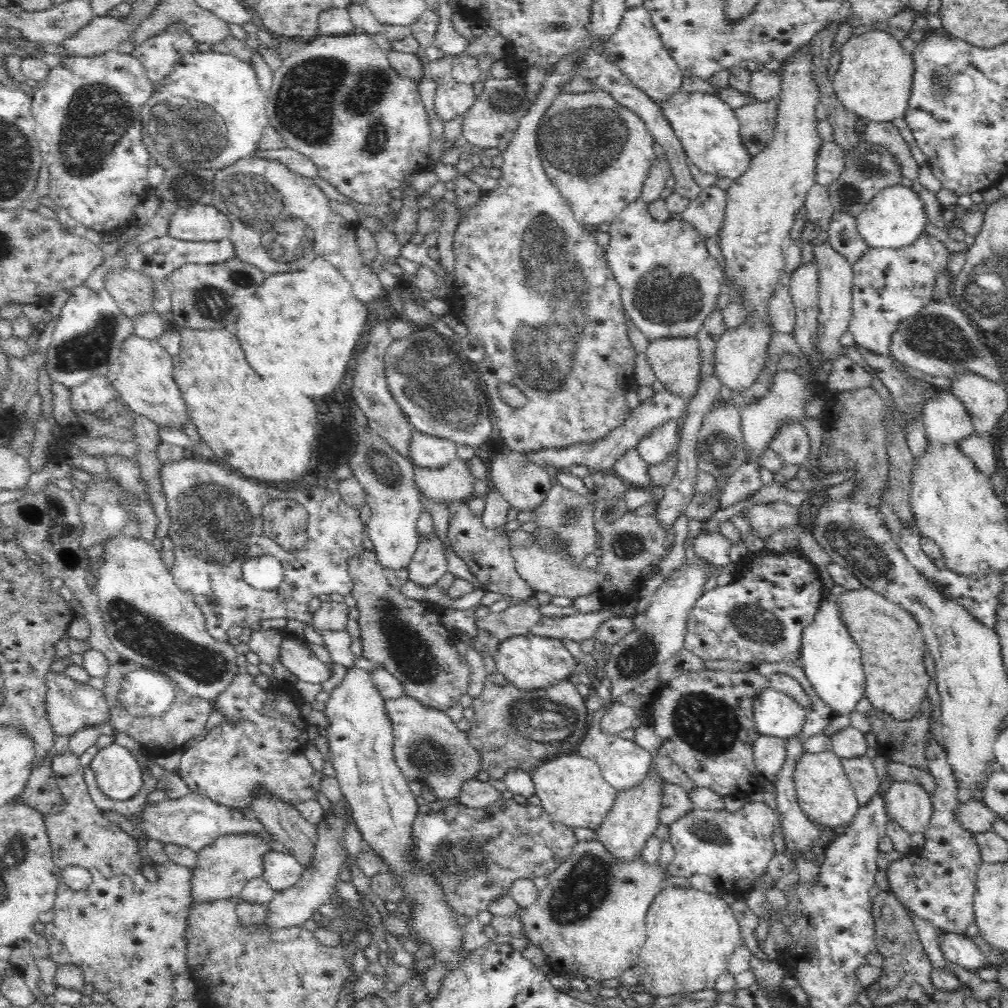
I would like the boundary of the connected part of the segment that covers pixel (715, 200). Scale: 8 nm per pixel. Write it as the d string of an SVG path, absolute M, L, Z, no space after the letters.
M710 186L702 189L696 200L690 201L679 218L694 225L702 238L717 238L722 229L726 206L727 192L718 186Z

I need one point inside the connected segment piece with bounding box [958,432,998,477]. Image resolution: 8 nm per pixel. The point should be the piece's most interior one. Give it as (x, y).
(982, 451)

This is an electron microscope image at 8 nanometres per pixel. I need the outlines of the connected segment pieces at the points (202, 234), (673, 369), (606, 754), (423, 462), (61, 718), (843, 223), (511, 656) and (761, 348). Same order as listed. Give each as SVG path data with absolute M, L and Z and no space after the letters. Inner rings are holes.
M198 204L180 207L170 220L167 234L177 240L217 242L228 239L233 228L214 206Z
M698 336L692 337L661 337L657 341L649 341L645 352L648 362L651 364L656 378L677 396L689 401L695 396L700 384L701 352Z
M593 724L588 734L580 742L578 755L592 759L598 763L604 778L616 791L624 791L641 783L652 770L652 753L637 746L632 740L622 740L618 736L605 736L598 724Z
M414 429L408 444L410 459L414 467L444 467L456 459L456 443Z
M47 673L47 718L55 735L71 737L78 729L99 723L110 722L109 709L104 692L92 688L88 683L80 683L65 673Z
M834 211L828 232L828 244L847 262L854 265L871 249L857 232L856 216L848 212Z
M532 635L510 636L499 645L494 653L498 673L501 673L516 689L548 689L565 681L577 664L564 644L557 638Z
M749 320L736 330L728 330L716 343L714 368L722 386L727 386L733 393L749 389L766 367L768 344L775 331L768 328L763 320Z

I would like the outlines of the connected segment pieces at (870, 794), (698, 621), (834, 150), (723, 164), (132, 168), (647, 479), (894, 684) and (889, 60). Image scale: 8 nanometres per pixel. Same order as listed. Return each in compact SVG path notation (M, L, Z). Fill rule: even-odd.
M864 755L840 758L840 762L843 763L844 772L854 787L860 807L868 805L877 795L881 783L876 773L875 763Z
M767 547L757 553L748 551L739 562L740 568L731 583L727 586L711 584L689 611L685 633L686 650L696 654L704 663L708 660L732 660L746 664L792 661L799 666L803 630L814 622L824 596L824 583L820 580L816 565L798 548L784 554Z
M824 141L817 156L816 181L830 187L842 178L846 166L845 152L834 141Z
M677 91L660 105L663 115L681 140L688 160L700 170L733 181L748 170L753 157L749 156L748 149L741 141L740 121L735 110L716 94Z
M108 51L101 55L92 56L71 56L62 57L60 64L49 70L48 78L45 80L45 86L38 89L32 96L31 111L35 118L35 135L40 140L42 146L43 162L46 162L50 174L50 191L49 197L56 202L58 207L66 210L72 219L77 221L79 226L92 229L98 233L108 232L120 228L125 231L135 224L134 210L136 206L141 206L144 197L147 195L150 182L148 180L148 159L151 157L147 146L143 142L143 122L141 121L141 112L143 107L149 101L152 93L155 91L146 71L139 59L134 58L131 53L120 53Z
M636 449L627 450L614 464L611 473L625 481L630 487L652 486L651 476L648 475L649 465L640 457Z
M862 587L860 590L845 590L837 598L837 608L840 609L841 620L848 627L853 640L862 648L862 662L866 674L864 697L872 703L874 709L880 710L894 719L909 720L920 712L920 704L925 700L926 688L930 678L924 668L924 640L918 628L918 622L902 607L896 605L884 595L872 589Z
M881 30L864 32L860 36L851 36L840 49L841 61L833 76L833 89L842 105L853 116L868 118L876 122L892 122L905 116L913 83L913 53L908 52L900 40Z

